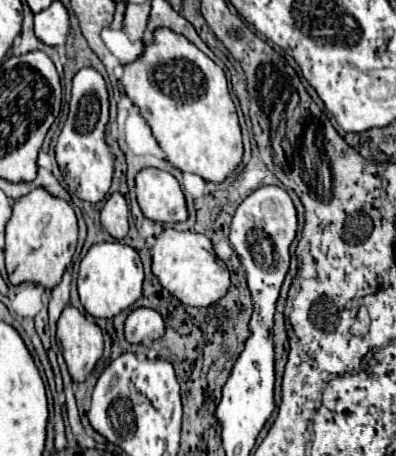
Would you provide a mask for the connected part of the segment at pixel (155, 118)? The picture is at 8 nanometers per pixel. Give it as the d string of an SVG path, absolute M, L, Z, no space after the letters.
M157 29L155 41L145 47L145 53L137 61L125 65L125 73L119 81L125 93L141 109L141 115L149 123L155 139L159 141L159 147L165 151L167 161L173 167L195 173L211 183L223 183L237 169L243 159L243 139L225 73L215 61L211 61L185 37L169 29Z

